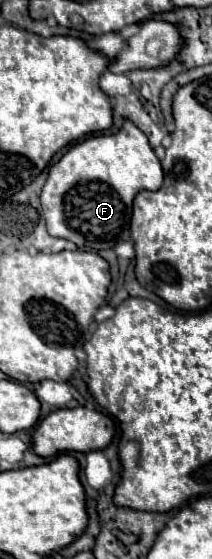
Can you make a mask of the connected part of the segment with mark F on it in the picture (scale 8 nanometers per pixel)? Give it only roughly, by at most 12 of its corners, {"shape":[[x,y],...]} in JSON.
{"shape":[[125,122],[49,170],[47,232],[81,250],[129,240],[161,162]]}

